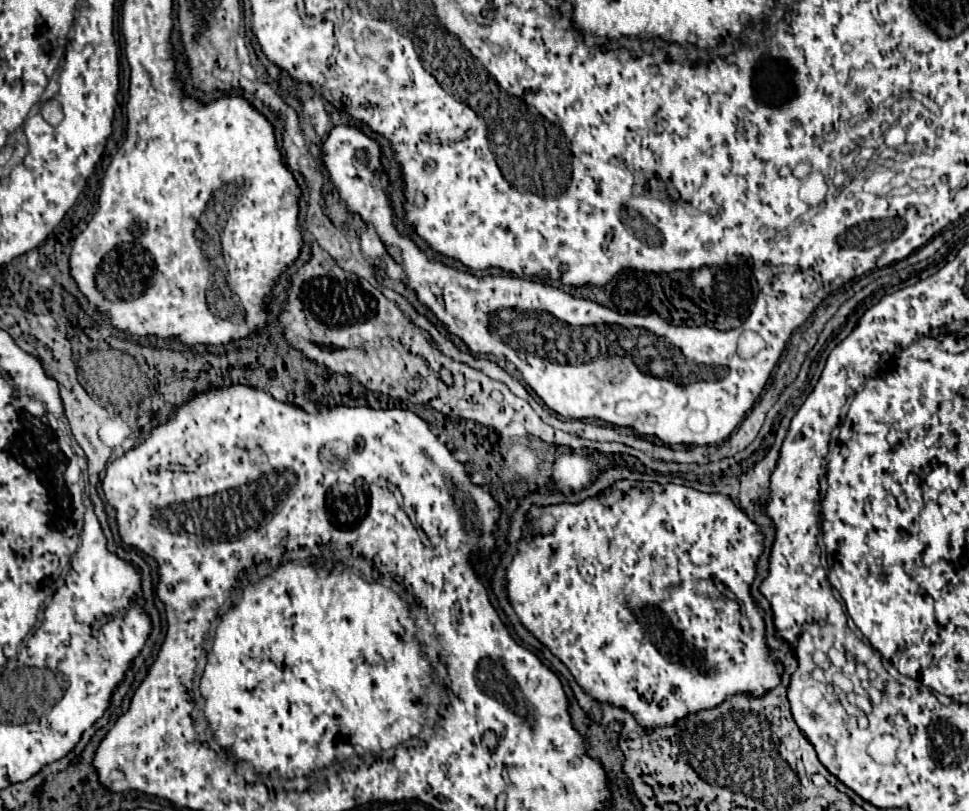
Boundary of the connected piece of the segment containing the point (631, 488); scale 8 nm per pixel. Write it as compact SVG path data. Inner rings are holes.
M617 480L611 488L599 492L593 498L587 498L579 504L553 504L553 506L531 506L525 514L525 524L521 528L521 538L517 552L507 568L507 598L519 616L521 624L543 644L547 646L573 674L575 682L597 702L607 702L615 708L627 710L639 726L647 732L663 726L677 724L689 714L699 710L715 708L719 702L725 702L729 696L747 694L763 696L767 690L779 686L783 676L783 664L771 656L771 650L765 640L765 624L761 608L751 596L751 584L757 574L757 560L765 550L765 536L759 526L723 494L707 494L679 484L657 484L657 482L637 482L637 480ZM741 602L745 602L743 612L749 618L749 626L741 626ZM659 610L669 620L669 626L659 626Z

